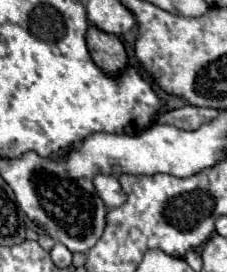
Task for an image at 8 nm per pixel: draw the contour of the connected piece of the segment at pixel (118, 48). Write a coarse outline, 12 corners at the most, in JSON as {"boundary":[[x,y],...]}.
{"boundary":[[97,28],[87,32],[93,62],[109,76],[127,70],[119,38]]}

